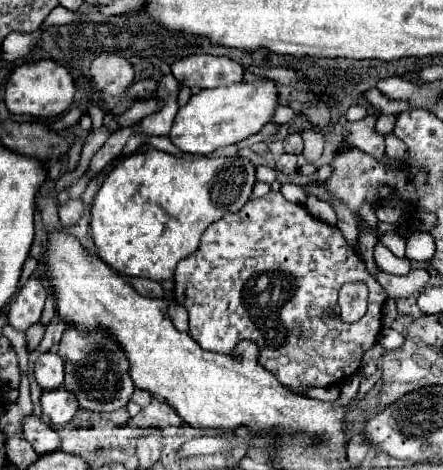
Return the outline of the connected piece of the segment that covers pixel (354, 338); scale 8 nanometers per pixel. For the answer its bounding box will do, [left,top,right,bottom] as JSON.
[174,192,386,394]

